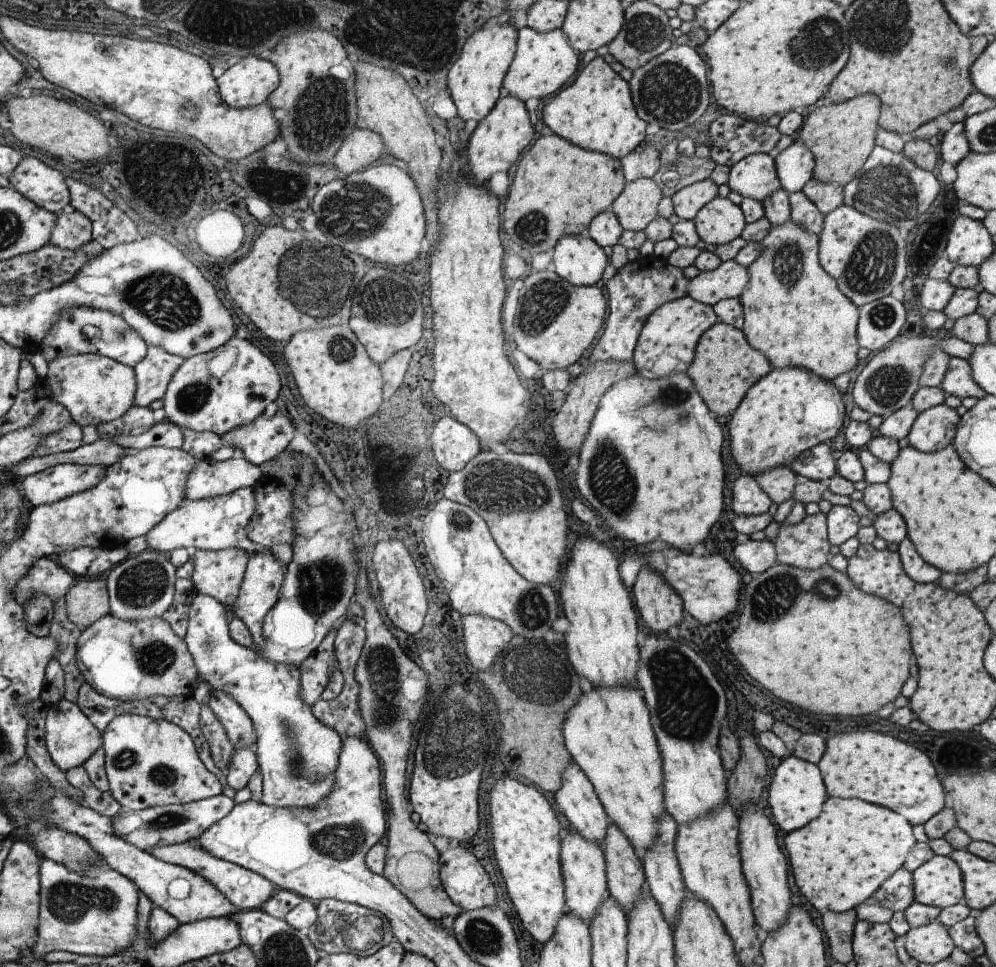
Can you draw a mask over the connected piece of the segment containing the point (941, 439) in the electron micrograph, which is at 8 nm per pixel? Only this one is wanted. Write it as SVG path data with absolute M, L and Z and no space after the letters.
M945 402L919 413L908 433L909 444L920 452L938 452L953 444L960 422L956 409Z

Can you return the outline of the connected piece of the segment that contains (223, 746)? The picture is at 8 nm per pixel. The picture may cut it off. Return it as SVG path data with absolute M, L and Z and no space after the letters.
M202 705L200 710L200 728L204 738L208 742L211 751L212 761L215 762L224 775L230 771L231 757L234 755L234 748L228 738L224 725L220 724L219 717L212 712L210 705Z

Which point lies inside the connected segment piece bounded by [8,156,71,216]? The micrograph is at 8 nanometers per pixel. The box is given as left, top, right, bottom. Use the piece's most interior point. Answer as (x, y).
(46, 186)

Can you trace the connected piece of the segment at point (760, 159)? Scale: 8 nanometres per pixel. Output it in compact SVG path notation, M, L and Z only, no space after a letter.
M755 153L730 167L727 186L742 197L760 202L782 188L778 162L768 153Z

